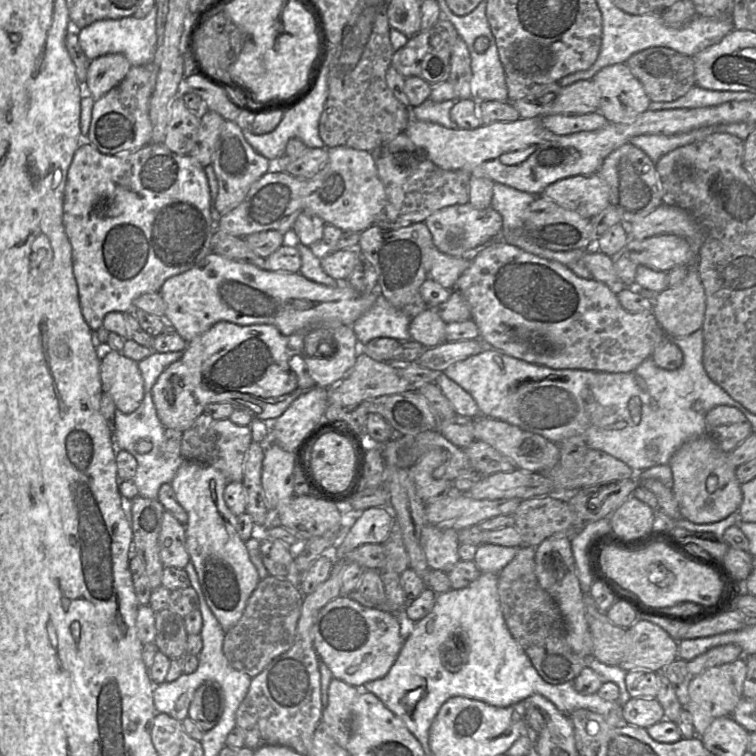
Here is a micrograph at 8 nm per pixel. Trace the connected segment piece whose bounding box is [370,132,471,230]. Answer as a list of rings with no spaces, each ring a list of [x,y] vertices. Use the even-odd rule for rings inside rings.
[[[403,132],[370,151],[378,176],[385,187],[386,204],[376,216],[374,225],[395,230],[424,222],[436,211],[469,202],[471,175],[465,170],[444,170],[434,164]]]

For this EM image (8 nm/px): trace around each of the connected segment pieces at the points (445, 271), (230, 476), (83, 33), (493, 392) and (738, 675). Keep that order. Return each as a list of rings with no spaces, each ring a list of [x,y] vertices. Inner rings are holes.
[[[433,247],[430,253],[430,270],[428,277],[443,288],[452,291],[456,281],[468,268],[470,257],[452,257]]]
[[[203,413],[182,433],[180,455],[185,461],[194,461],[216,468],[226,477],[227,483],[242,482],[244,462],[252,441],[250,426],[239,426],[229,418],[214,419]]]
[[[154,6],[143,19],[128,16],[95,21],[79,30],[79,45],[90,61],[107,54],[122,54],[131,66],[151,65],[157,45],[156,17],[157,8]]]
[[[701,328],[688,336],[671,339],[683,352],[683,364],[676,370],[660,368],[651,357],[629,372],[553,369],[485,347],[479,354],[451,364],[443,373],[474,398],[481,415],[508,422],[557,444],[572,436],[580,436],[590,449],[602,450],[626,463],[635,472],[641,472],[653,466],[669,464],[673,454],[684,443],[707,436],[705,417],[712,408],[718,405],[741,406],[705,371]]]
[[[744,657],[731,663],[715,666],[693,677],[689,683],[689,702],[686,709],[692,717],[696,737],[701,736],[719,717],[730,716],[744,697],[743,685],[747,674]]]

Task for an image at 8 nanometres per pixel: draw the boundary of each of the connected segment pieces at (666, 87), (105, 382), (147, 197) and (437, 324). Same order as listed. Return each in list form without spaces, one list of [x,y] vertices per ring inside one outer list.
[[[650,47],[633,54],[625,64],[640,81],[651,102],[671,102],[696,85],[693,57],[667,47]]]
[[[108,348],[100,364],[102,394],[108,393],[116,409],[125,414],[134,412],[144,397],[144,381],[138,362]]]
[[[87,137],[79,146],[69,167],[64,191],[63,225],[72,248],[73,273],[78,286],[82,315],[92,331],[102,327],[103,319],[111,311],[134,314],[134,300],[142,294],[159,292],[170,277],[186,272],[212,252],[212,237],[216,223],[210,213],[210,194],[204,168],[189,155],[173,153],[162,143],[147,144],[126,154],[105,155],[89,143]]]
[[[427,308],[411,319],[409,333],[411,340],[426,348],[432,348],[445,342],[446,322],[431,308]]]

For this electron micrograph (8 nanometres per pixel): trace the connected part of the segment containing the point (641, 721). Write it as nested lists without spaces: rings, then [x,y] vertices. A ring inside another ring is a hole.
[[[630,698],[622,706],[622,715],[629,725],[645,729],[665,719],[664,710],[656,698]]]

